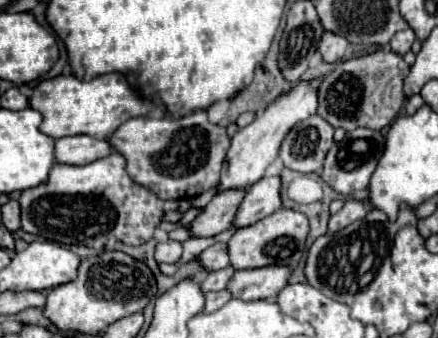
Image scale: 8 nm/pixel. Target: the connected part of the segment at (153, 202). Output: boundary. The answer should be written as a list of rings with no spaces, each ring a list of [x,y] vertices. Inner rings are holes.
[[[111,153],[83,167],[55,165],[47,183],[21,191],[21,229],[43,235],[49,241],[69,245],[85,245],[103,249],[109,237],[117,237],[125,245],[143,245],[153,237],[165,211],[177,211],[177,201],[163,201],[143,185],[131,181],[125,171],[125,159]]]

